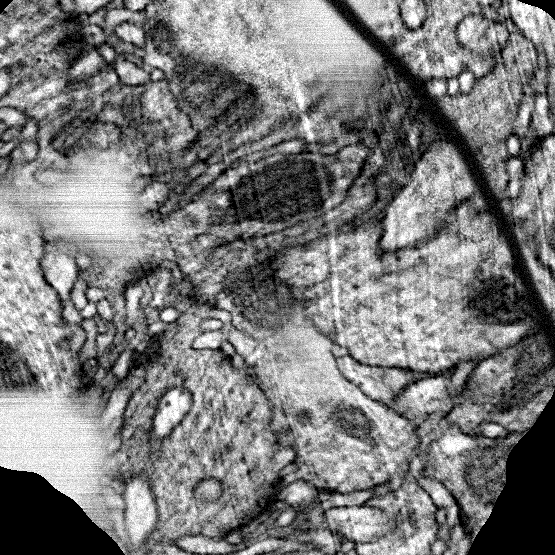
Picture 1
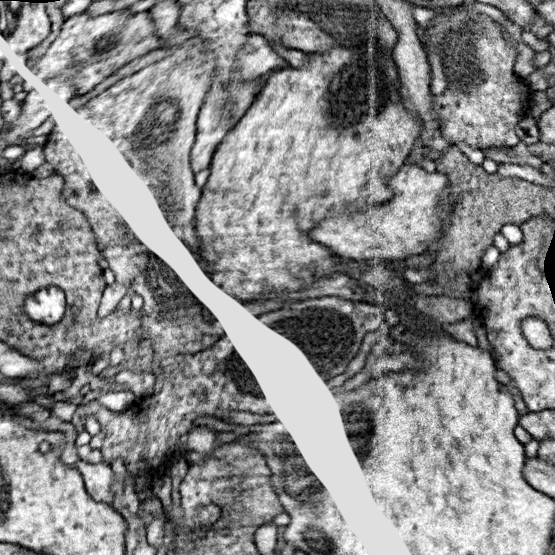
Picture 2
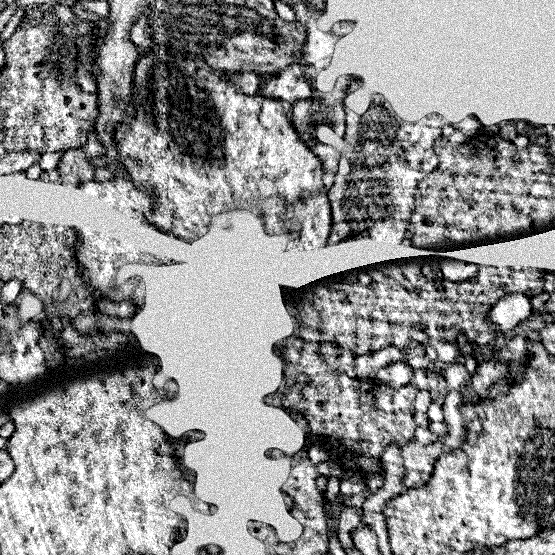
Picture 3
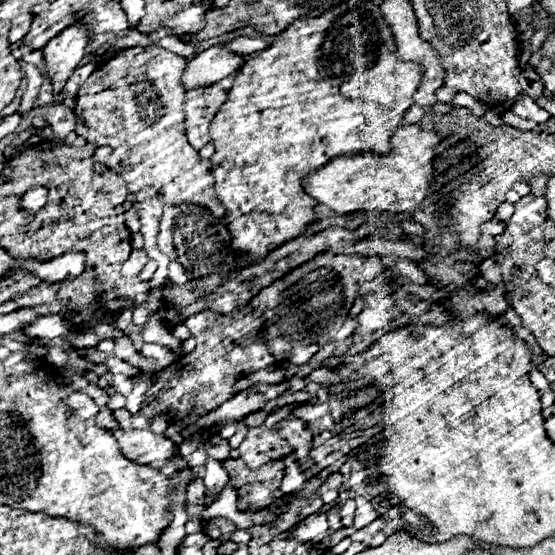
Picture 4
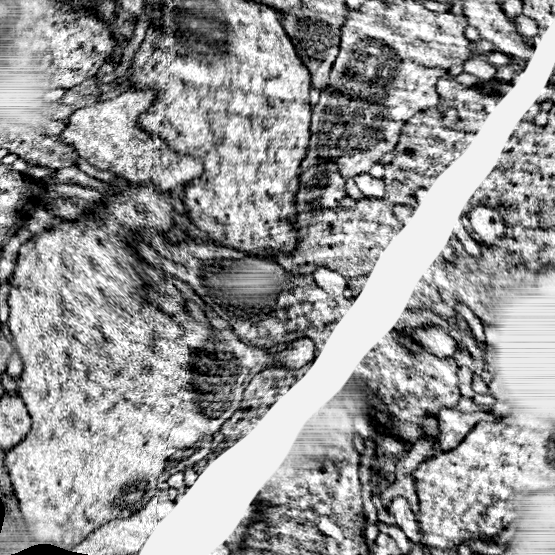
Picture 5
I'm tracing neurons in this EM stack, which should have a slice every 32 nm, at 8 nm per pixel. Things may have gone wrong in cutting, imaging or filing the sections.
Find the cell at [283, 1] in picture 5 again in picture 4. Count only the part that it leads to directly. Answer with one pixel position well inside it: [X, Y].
[215, 64]

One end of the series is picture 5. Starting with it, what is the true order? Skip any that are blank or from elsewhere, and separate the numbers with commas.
5, 3, 2, 1, 4

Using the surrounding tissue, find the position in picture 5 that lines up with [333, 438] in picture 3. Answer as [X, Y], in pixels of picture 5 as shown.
[371, 387]

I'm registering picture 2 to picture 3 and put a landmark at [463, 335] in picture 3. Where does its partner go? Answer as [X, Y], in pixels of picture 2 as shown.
[54, 379]

